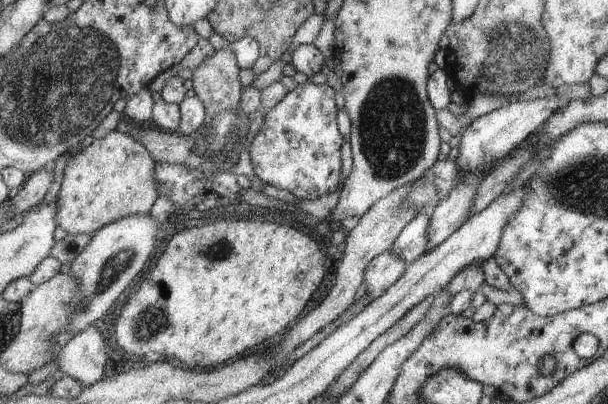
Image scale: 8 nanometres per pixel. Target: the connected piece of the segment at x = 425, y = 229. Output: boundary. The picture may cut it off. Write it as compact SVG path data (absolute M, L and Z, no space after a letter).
M423 212L416 215L407 228L396 239L392 251L407 262L413 263L418 257L427 252L429 245L429 226L431 217Z

